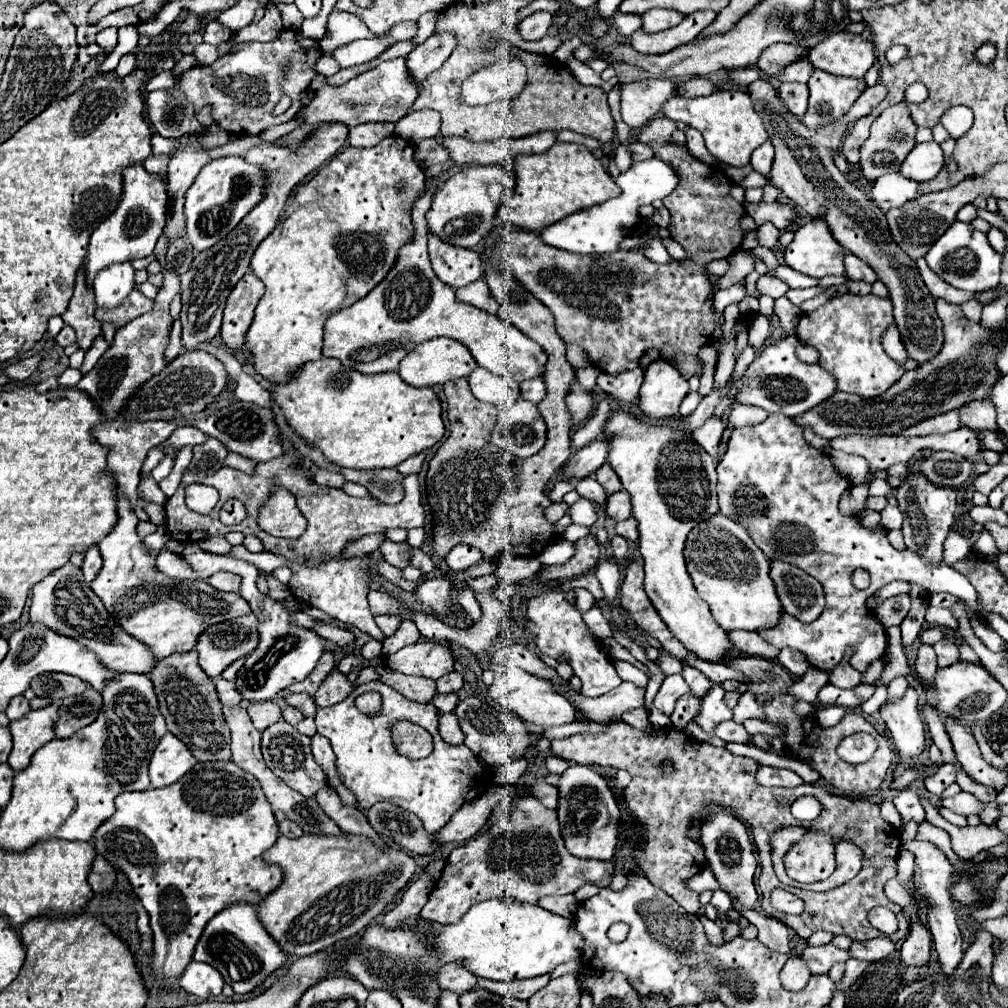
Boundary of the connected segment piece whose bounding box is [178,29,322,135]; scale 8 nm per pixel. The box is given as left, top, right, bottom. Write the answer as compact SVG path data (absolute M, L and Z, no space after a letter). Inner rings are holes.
M284 29L278 38L269 43L244 43L236 53L224 55L220 57L216 63L212 65L196 65L192 69L188 69L186 73L180 75L180 91L184 93L184 97L194 105L194 111L198 113L204 105L212 107L212 117L214 123L220 125L222 129L226 129L228 133L236 133L236 135L258 135L262 133L266 127L270 125L278 125L278 123L286 123L290 119L296 117L298 109L300 109L300 93L304 89L308 89L308 81L316 75L316 61L322 55L320 45L316 39L308 39L304 37L299 30ZM288 95L292 99L292 105L286 113L282 115L272 115L274 107L278 105L280 97Z

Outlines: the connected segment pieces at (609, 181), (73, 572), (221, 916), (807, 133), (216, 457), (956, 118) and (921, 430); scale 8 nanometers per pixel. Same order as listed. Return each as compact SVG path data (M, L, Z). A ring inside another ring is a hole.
M556 141L548 151L534 155L518 155L512 159L516 175L516 189L510 201L504 201L496 215L524 231L540 233L544 227L576 213L580 209L598 205L620 193L614 179L606 173L602 161L598 161L584 145Z
M72 563L56 569L48 577L44 577L38 585L34 585L28 617L32 625L36 623L44 625L46 629L52 629L58 635L66 635L78 641L84 649L92 651L106 669L118 673L126 673L126 671L148 673L156 663L148 647L144 647L134 637L128 637L128 633L124 633L120 625L116 625L116 621L104 609L102 601L92 593L90 585L84 585L84 579L80 577L80 569L74 567Z
M232 903L216 913L204 927L204 933L194 949L194 961L202 961L218 969L224 981L232 985L234 993L248 993L286 961L286 953L280 953L276 941L268 937L250 903Z
M766 79L754 81L748 89L754 101L754 109L760 113L766 129L770 131L770 141L776 147L776 157L770 171L770 181L774 183L774 187L780 189L794 205L802 207L808 215L820 215L828 223L832 237L840 241L844 249L848 249L874 269L878 279L888 287L890 299L894 303L896 327L900 331L900 339L908 351L908 357L914 359L918 365L936 357L942 349L944 331L942 321L934 309L934 297L924 285L916 263L892 241L884 213L880 213L880 209L876 209L872 201L868 201L868 193L846 181L844 173L840 173L832 163L830 153L832 149L838 149L842 145L842 137L848 125L868 115L886 97L888 89L882 83L868 87L856 101L856 105L852 105L852 109L842 117L842 121L820 129L808 129L792 113L788 113L788 109L784 109L784 103L778 99L776 89Z
M210 437L206 443L194 447L194 455L192 455L192 461L190 461L188 469L192 473L202 473L202 475L218 473L226 453L228 451L224 449L224 445L220 445L220 441Z
M962 105L950 107L950 109L942 115L942 125L946 127L946 131L948 131L954 139L962 137L962 135L972 127L972 109L962 107Z
M948 411L944 415L930 417L928 421L920 421L920 425L912 425L912 429L904 429L904 435L930 435L930 433L950 433L960 429L958 411Z

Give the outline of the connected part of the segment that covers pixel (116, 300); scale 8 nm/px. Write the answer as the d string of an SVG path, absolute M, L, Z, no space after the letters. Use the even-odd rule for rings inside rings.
M130 263L124 265L108 265L102 269L94 281L94 295L98 309L116 309L124 303L124 299L134 289L134 267Z

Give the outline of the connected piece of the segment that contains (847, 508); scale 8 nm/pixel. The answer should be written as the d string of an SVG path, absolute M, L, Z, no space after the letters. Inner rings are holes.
M868 481L864 485L856 485L856 487L850 487L842 499L840 499L840 513L842 515L856 515L858 511L864 509L864 501L868 497Z

